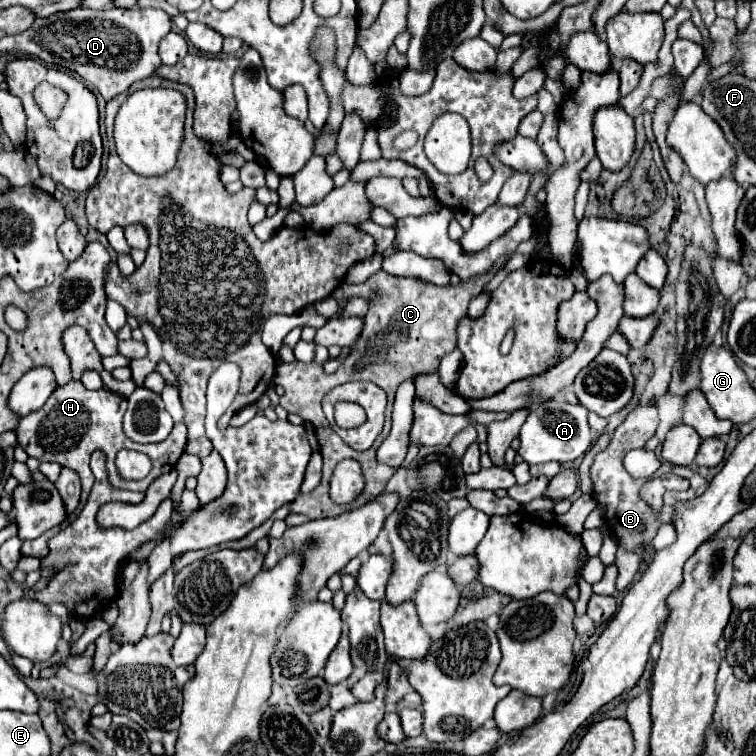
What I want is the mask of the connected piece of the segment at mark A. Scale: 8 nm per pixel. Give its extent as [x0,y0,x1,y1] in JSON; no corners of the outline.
[518,399,594,465]

